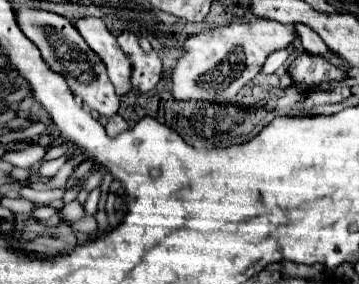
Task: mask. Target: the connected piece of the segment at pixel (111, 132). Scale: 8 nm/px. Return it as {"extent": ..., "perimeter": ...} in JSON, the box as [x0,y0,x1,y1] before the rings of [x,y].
{"extent":[105,115,129,137],"perimeter":[[[115,115],[115,117],[109,119],[109,123],[105,125],[105,129],[107,129],[107,135],[109,135],[109,137],[115,137],[115,135],[119,135],[121,131],[129,129],[129,125],[127,125],[127,121],[125,121],[121,115]]]}

